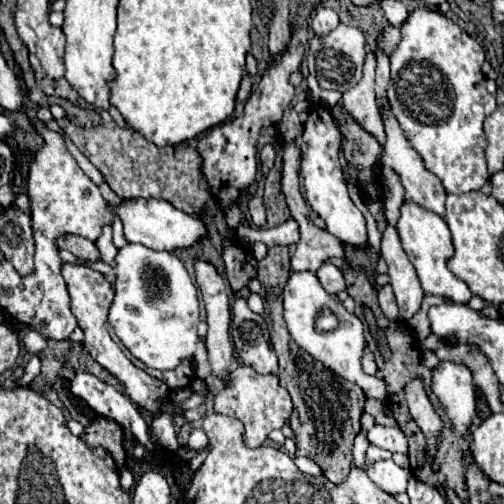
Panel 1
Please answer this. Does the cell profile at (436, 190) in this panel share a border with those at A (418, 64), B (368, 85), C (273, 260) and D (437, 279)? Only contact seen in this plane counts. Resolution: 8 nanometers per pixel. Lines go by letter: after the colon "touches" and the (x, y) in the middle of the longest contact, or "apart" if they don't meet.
A: touches (417, 152)
B: touches (382, 124)
C: apart
D: touches (424, 207)

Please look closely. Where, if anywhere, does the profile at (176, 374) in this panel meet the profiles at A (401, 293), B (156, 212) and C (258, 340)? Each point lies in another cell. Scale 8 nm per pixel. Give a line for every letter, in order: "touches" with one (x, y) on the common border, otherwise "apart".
A: apart
B: apart
C: apart

